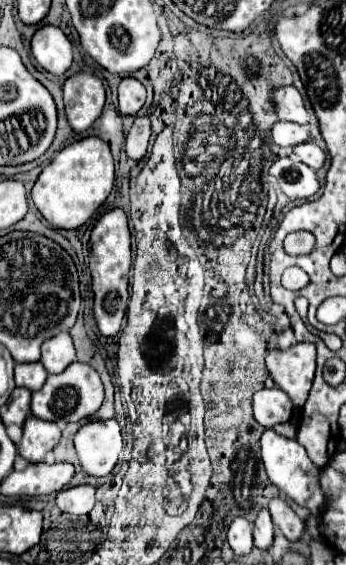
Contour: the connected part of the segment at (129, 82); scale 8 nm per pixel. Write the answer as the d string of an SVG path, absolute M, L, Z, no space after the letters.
M123 77L119 83L119 111L137 113L145 103L145 87L135 77Z

